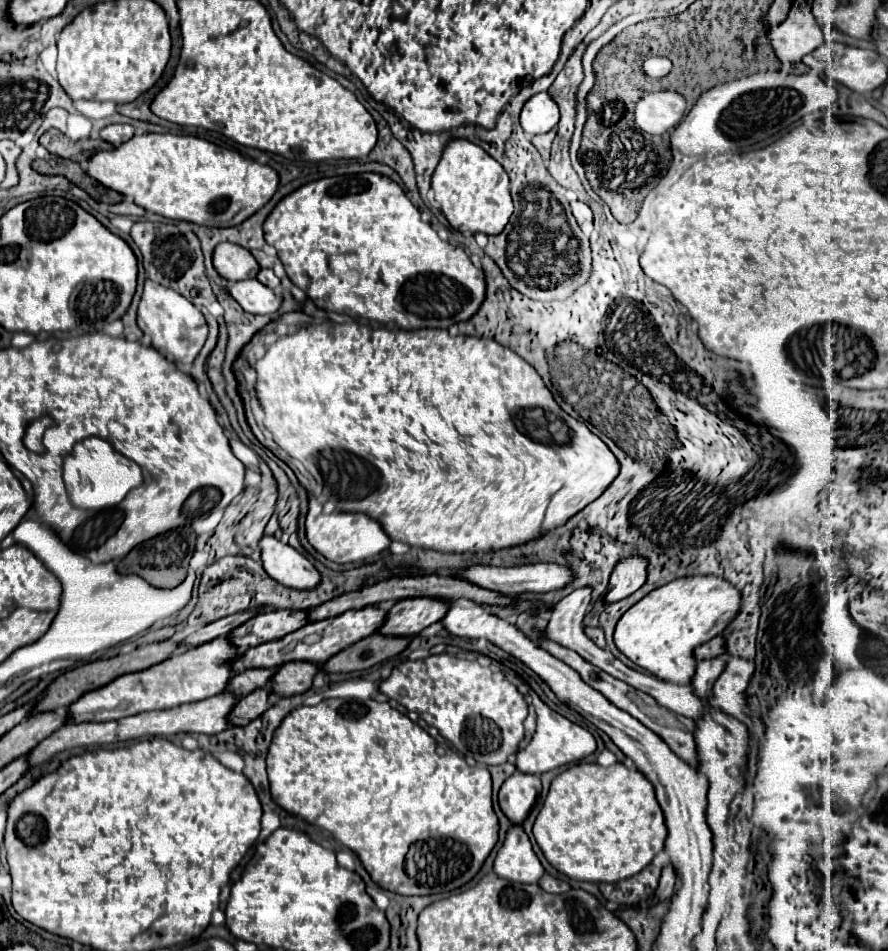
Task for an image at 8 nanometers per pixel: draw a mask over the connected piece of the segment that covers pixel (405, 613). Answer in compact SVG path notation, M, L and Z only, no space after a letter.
M412 597L412 599L396 601L380 633L400 635L400 637L418 635L428 625L440 621L448 609L450 603L440 599L430 599L430 597Z

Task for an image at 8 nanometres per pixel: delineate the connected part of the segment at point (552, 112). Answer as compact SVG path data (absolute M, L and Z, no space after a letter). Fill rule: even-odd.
M538 93L530 97L522 109L520 123L528 135L548 133L558 123L558 105L548 93Z

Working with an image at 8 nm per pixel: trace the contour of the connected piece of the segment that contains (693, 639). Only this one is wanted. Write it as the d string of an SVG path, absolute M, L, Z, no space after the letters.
M682 577L654 589L618 621L614 643L632 663L666 683L690 685L696 669L694 649L720 635L740 611L740 591L720 577Z

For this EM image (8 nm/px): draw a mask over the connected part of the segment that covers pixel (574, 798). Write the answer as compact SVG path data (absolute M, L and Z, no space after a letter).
M578 763L562 771L552 781L546 801L534 821L534 837L548 863L564 875L578 881L618 883L640 873L640 869L650 865L654 855L662 851L666 825L654 787L638 769L628 769L624 763L614 763L610 767L600 767L598 763Z

